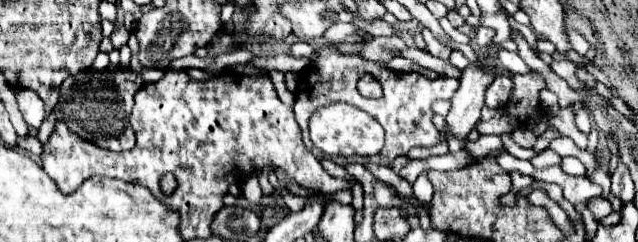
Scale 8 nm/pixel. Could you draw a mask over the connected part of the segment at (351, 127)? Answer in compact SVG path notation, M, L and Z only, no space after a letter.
M332 102L314 110L308 128L310 128L312 144L324 154L334 154L344 158L370 156L370 154L378 154L384 146L384 128L374 118L370 118L370 114L346 102Z

